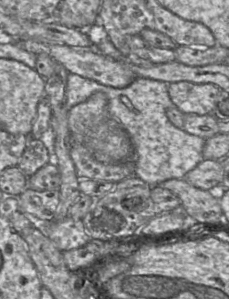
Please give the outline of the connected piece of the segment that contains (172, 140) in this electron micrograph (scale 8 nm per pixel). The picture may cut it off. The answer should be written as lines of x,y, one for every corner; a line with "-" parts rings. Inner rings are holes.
69,72
65,96
67,111
98,91
107,96
110,115
130,137
134,148
136,177
150,186
158,186
169,179
183,179
204,160
203,147
206,140
175,127
166,115
167,109
174,106
168,94
168,83
140,77
127,87
114,88

